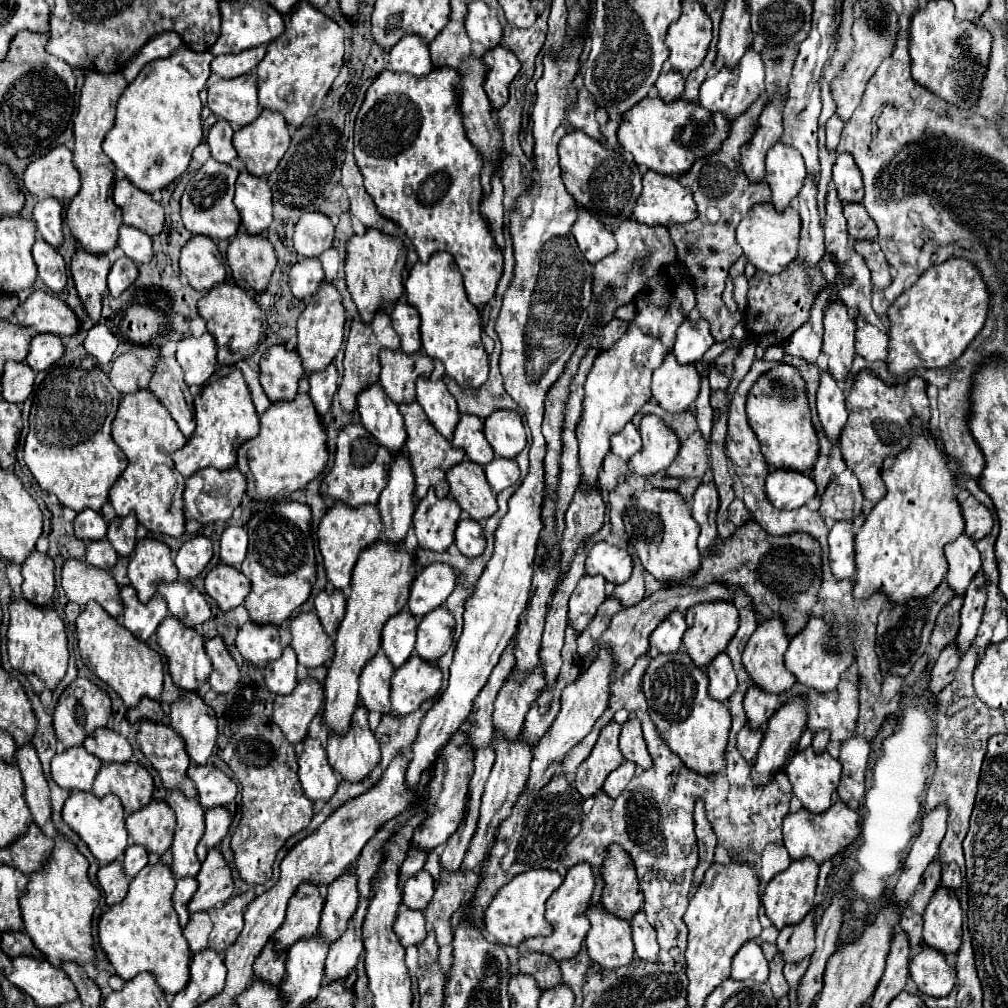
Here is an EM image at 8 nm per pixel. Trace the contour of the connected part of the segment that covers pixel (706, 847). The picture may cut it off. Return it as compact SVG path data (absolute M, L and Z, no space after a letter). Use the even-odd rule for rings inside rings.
M703 799L695 801L695 833L697 833L697 845L699 845L699 865L695 869L695 885L699 885L705 877L705 871L713 865L713 855L715 855L715 845L717 837L715 831L705 815L705 803Z

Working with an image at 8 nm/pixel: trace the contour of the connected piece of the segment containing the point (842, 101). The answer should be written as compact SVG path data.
M883 3L883 15L885 19L879 19L879 21L873 21L869 19L869 15L861 15L859 19L855 19L853 23L853 39L855 39L855 53L853 57L849 59L843 75L839 79L835 79L831 83L831 89L833 89L833 99L837 103L837 115L843 119L843 121L849 121L853 111L857 109L861 97L863 97L863 91L865 91L865 85L867 81L871 79L871 75L877 71L877 67L883 63L885 57L891 55L893 51L893 43L897 39L897 13L895 9L889 5L889 3Z

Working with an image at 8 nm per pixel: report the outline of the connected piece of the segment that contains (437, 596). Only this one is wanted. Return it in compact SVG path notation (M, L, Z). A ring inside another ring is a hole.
M445 563L427 565L413 581L411 597L409 597L409 611L421 619L423 615L431 613L433 609L441 607L445 599L457 587L457 571Z

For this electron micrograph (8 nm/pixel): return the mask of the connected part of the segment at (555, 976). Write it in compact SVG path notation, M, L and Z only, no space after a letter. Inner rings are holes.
M525 951L525 955L519 957L519 971L533 975L541 989L551 989L561 983L561 969L557 959L541 955L541 951Z

